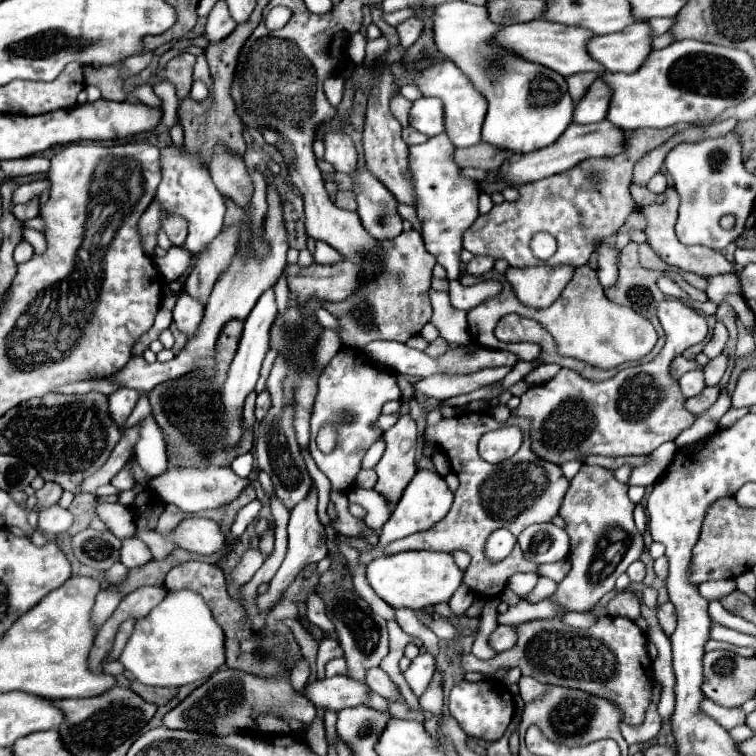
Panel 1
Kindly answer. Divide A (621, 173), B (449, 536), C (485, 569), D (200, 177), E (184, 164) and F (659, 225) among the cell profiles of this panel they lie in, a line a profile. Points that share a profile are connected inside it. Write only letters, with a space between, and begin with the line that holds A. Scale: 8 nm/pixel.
A
B C
D E
F

